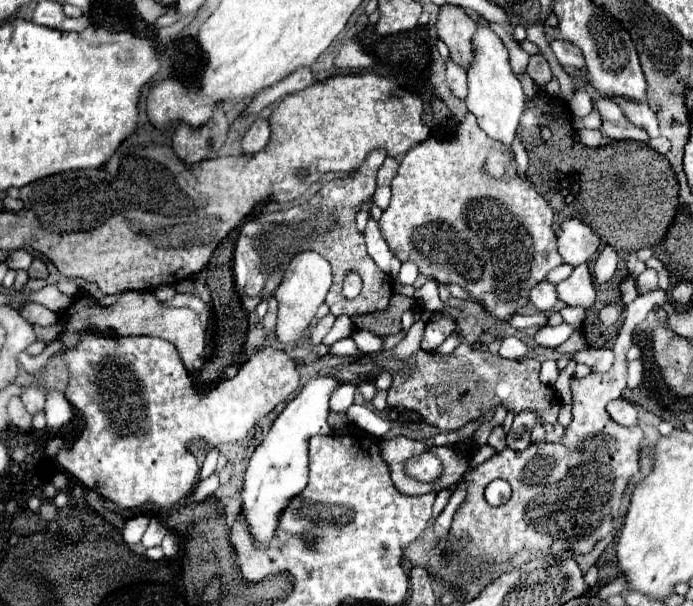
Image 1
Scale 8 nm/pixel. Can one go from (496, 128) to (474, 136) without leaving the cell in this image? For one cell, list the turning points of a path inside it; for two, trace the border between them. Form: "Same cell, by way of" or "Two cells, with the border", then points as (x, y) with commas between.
Two cells, with the border (469, 114), (475, 115), (479, 128), (486, 132), (489, 138), (496, 140), (498, 145)

